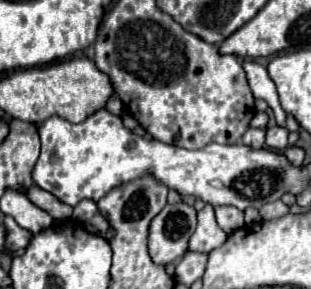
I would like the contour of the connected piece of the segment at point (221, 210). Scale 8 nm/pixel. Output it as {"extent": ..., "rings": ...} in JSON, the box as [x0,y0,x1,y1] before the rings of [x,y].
{"extent":[216,207,244,235],"rings":[[[216,207],[216,221],[218,225],[230,235],[232,231],[240,229],[244,225],[244,213],[236,207]]]}

